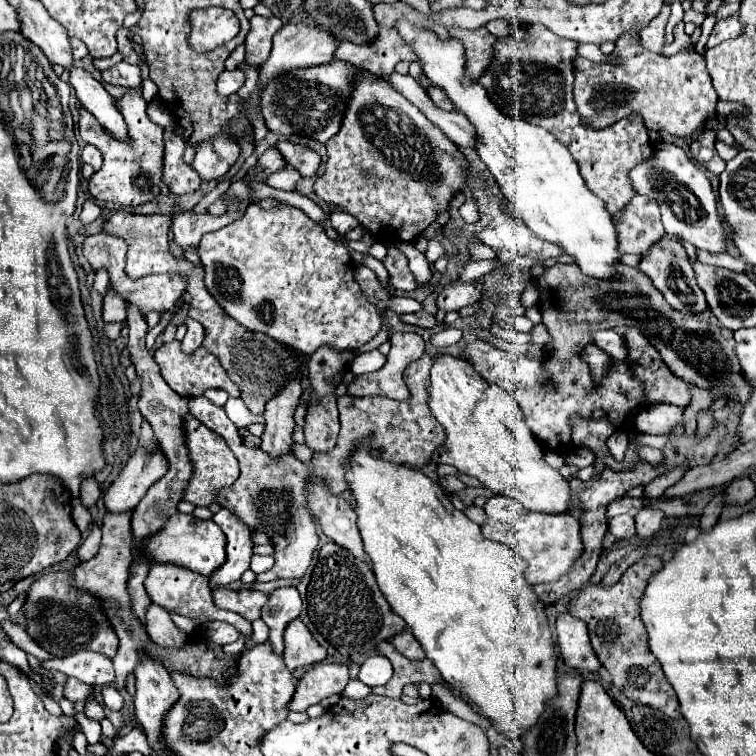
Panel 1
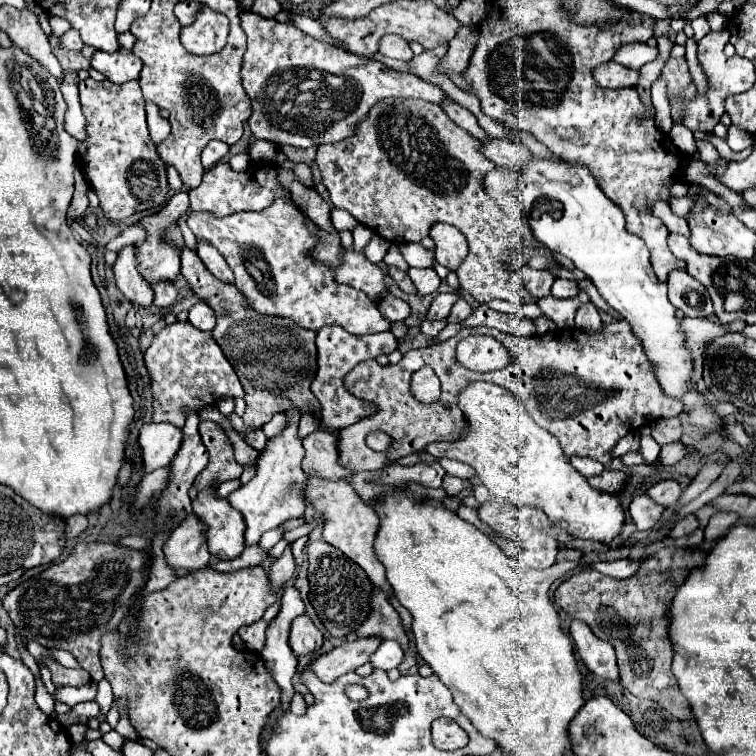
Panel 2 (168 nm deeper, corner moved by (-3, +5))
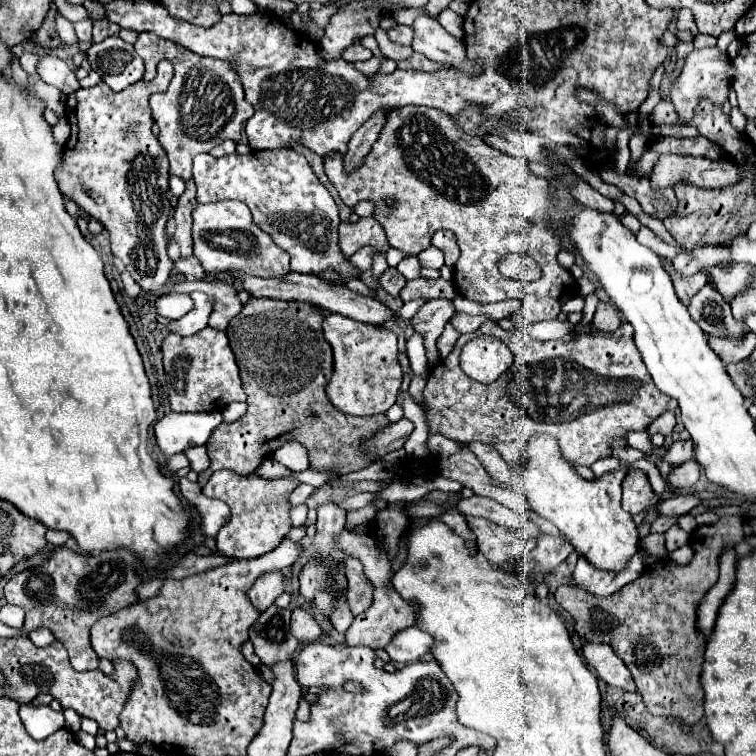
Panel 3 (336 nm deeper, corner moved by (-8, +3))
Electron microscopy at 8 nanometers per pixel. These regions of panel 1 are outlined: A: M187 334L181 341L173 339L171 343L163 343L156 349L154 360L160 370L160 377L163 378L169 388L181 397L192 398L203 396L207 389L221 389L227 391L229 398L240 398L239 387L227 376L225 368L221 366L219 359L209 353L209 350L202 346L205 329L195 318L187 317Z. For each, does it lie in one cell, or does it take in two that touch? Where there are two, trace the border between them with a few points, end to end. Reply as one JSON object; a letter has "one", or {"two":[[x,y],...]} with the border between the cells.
{"A":{"two":[[182,342],[182,349],[188,353],[201,346]]}}

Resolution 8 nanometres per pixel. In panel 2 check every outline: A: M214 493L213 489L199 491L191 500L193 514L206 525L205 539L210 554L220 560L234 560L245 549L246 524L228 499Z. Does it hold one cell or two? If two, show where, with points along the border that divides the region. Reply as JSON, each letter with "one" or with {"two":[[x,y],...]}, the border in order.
{"A":"one"}

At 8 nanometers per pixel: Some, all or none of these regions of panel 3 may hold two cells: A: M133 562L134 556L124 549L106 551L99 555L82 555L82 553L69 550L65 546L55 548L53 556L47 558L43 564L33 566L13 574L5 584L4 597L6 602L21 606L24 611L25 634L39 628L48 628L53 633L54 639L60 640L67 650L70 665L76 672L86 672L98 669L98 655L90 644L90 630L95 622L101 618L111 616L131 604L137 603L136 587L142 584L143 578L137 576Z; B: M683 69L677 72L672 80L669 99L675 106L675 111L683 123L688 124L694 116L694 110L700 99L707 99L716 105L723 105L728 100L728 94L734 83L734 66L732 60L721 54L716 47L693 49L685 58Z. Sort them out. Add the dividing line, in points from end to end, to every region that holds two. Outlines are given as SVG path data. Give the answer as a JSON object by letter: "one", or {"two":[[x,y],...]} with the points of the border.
{"A":"one","B":"one"}

